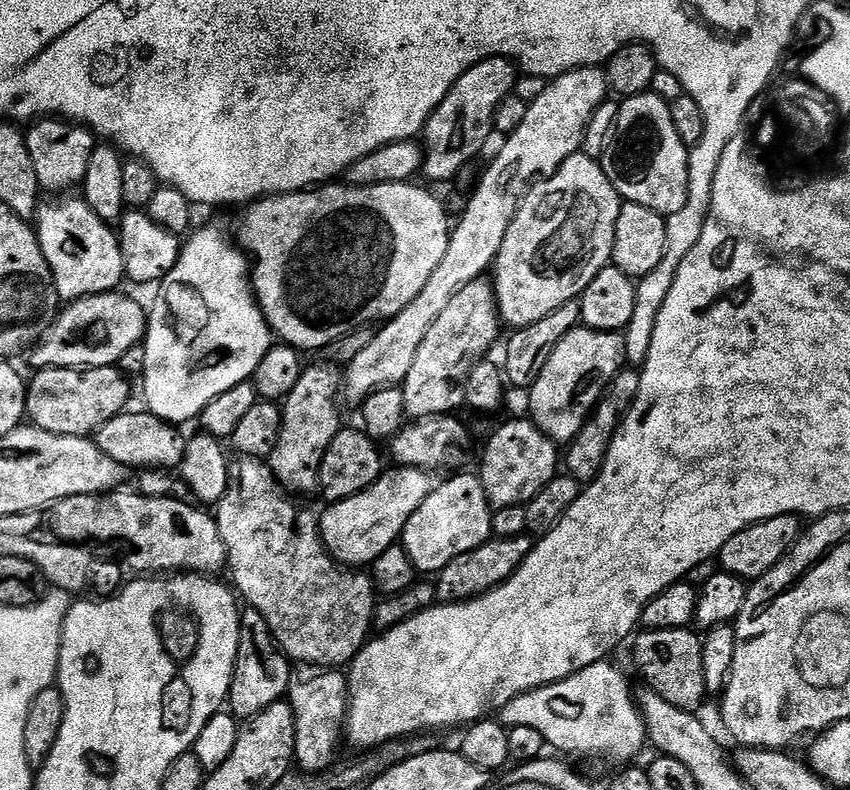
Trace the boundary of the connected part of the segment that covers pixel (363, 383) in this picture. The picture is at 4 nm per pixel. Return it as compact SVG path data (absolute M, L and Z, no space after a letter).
M589 66L587 68L573 68L561 74L561 76L549 79L545 83L544 89L538 94L536 100L531 101L525 107L524 117L513 132L507 133L504 145L500 148L500 153L492 160L492 165L484 172L484 177L480 180L480 185L472 192L472 197L468 200L468 205L464 208L464 213L460 216L460 221L455 221L451 229L448 245L446 246L442 258L435 264L432 273L428 275L428 281L424 283L416 297L409 301L408 305L394 317L391 317L383 325L384 328L372 341L370 339L358 350L352 360L347 361L345 371L342 376L343 383L353 392L357 398L377 389L399 385L406 378L410 370L410 362L414 362L414 350L418 350L418 342L426 332L430 322L436 316L436 309L444 304L461 287L469 281L477 279L481 274L489 271L497 251L500 248L502 238L508 229L508 221L516 212L516 207L520 205L520 197L524 195L526 189L537 178L545 174L555 172L556 167L565 160L566 157L581 151L584 139L584 130L588 126L588 121L592 119L593 113L599 104L605 103L609 95L608 79L599 67Z

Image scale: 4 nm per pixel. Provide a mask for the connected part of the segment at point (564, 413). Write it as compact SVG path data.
M577 326L558 341L541 363L528 392L528 412L532 423L552 440L567 442L575 438L590 411L588 395L599 380L611 381L625 363L625 341L620 332L599 332Z

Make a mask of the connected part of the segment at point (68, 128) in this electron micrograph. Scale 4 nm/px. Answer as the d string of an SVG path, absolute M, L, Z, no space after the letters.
M51 114L33 119L24 132L26 150L30 150L30 162L34 162L34 174L45 193L60 194L71 184L79 185L86 174L86 162L96 148L97 137L83 123L73 122Z

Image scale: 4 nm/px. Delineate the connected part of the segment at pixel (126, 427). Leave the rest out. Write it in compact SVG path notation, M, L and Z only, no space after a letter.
M125 410L114 418L104 421L94 433L96 444L103 452L110 454L114 462L132 470L138 466L144 470L172 470L179 465L184 453L183 435L179 436L177 429L166 420L160 420L147 410L132 412Z

